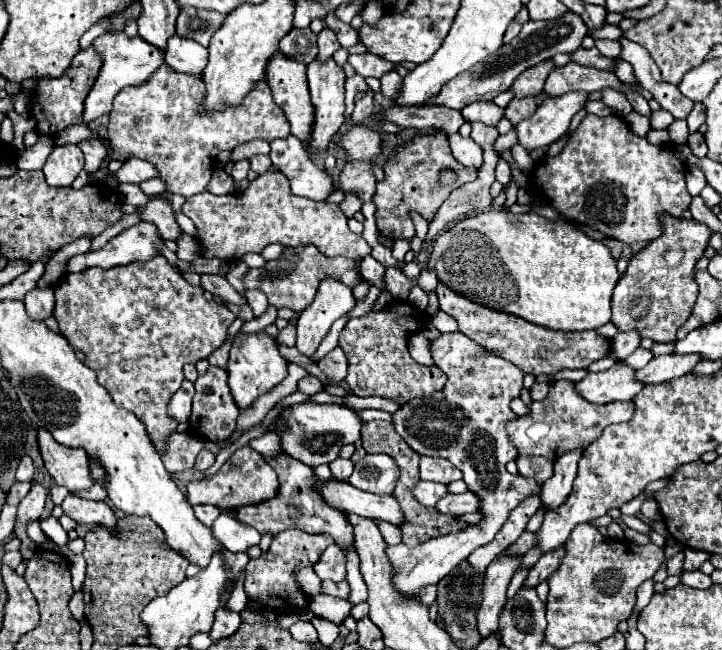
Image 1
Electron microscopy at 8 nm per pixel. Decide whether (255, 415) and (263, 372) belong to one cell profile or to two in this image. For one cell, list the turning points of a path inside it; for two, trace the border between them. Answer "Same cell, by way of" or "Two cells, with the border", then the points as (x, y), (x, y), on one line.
Two cells, with the border (240, 412), (248, 410), (260, 396), (268, 394), (270, 390), (273, 390), (273, 387), (281, 384), (287, 378), (288, 364)

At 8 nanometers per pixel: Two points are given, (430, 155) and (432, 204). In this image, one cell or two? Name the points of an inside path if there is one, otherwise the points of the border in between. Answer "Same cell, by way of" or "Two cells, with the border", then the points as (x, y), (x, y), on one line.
Same cell, by way of (421, 178)

